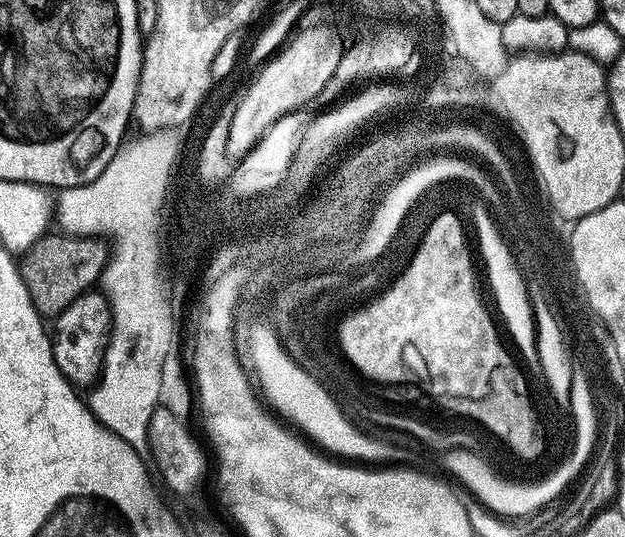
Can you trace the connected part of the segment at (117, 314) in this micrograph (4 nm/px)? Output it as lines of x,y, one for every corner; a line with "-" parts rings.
170,129
160,131
148,131
139,134
139,139
129,146
123,145
119,147
118,152
112,157
112,161
104,169
104,173
100,173
100,177
96,177
96,181
85,183
84,185
76,185
75,187
63,187
56,195
56,223
62,227
61,230
71,237
107,237
106,235
114,235
114,247
109,252
106,260
106,268
102,270
100,278
100,287
106,296
106,300
110,303
110,317
112,326
110,329
110,344
106,346
106,356
102,358
102,374
97,380
96,386
89,392
88,406
94,415
102,424
104,424
112,433
116,433
126,443
137,449
147,446
150,437
150,421
147,418
150,412
150,402
152,397
146,393
146,384
144,385
144,357
152,359
158,355
156,350
156,337
169,337
169,318
167,310
164,309
164,295
161,293
160,282
158,278
158,252
155,251
155,228
158,226
158,211
160,209
160,200
166,190
172,185
172,174
175,172
176,165
174,162
178,159
178,143
174,140
175,132

